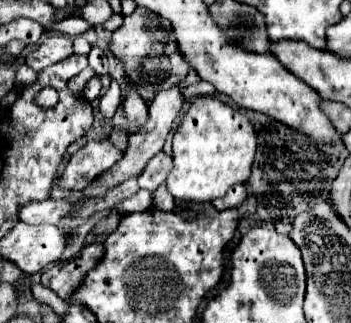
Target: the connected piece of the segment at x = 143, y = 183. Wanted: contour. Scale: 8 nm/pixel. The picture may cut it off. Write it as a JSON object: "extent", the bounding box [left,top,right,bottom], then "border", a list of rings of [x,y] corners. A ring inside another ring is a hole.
{"extent":[139,152,172,192],"border":[[[159,152],[155,158],[151,158],[151,162],[145,166],[143,174],[139,176],[139,186],[153,192],[161,182],[165,182],[172,165],[172,157],[165,152]]]}

